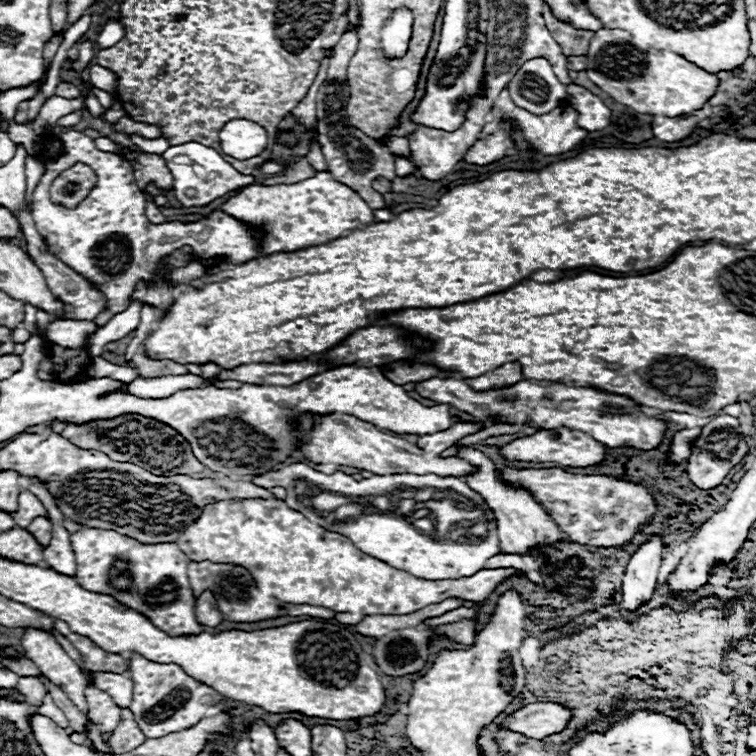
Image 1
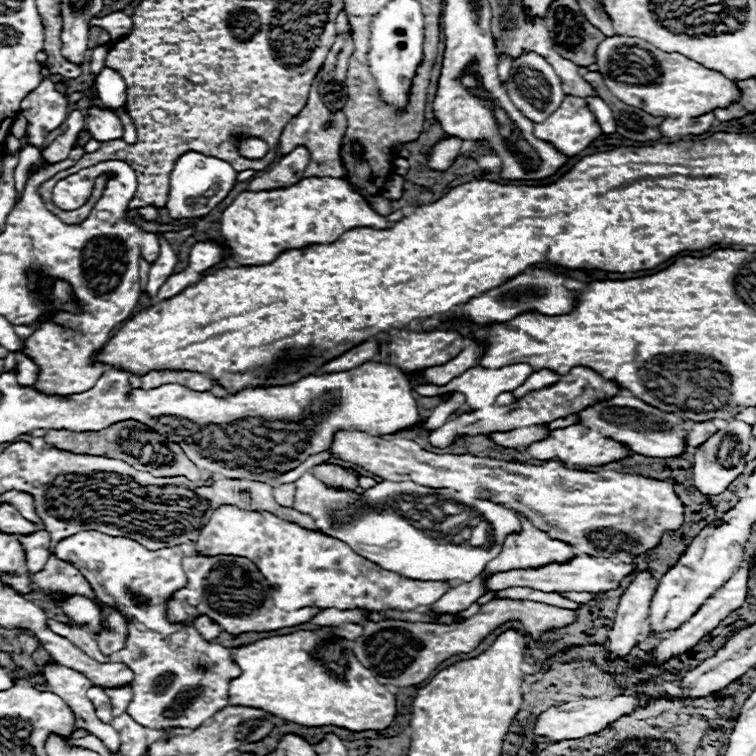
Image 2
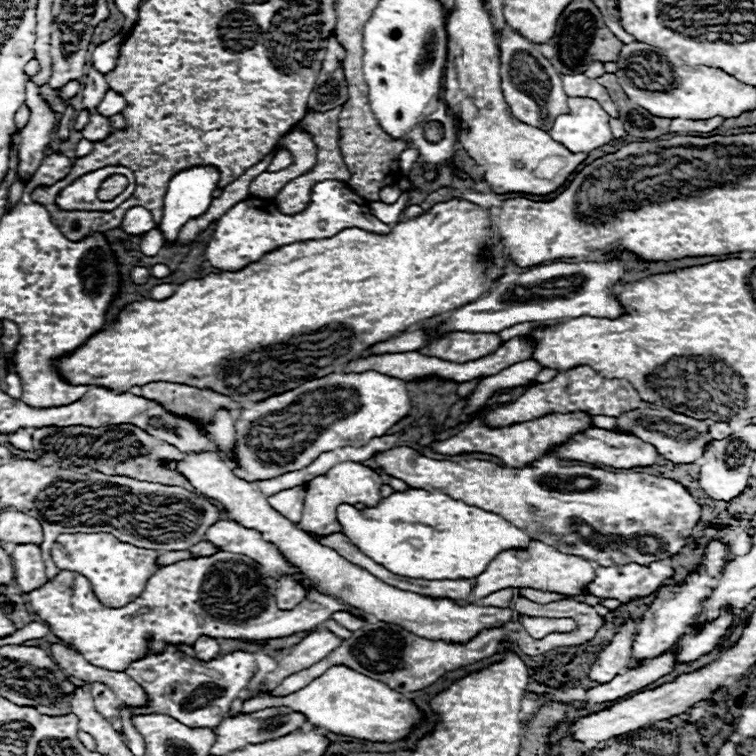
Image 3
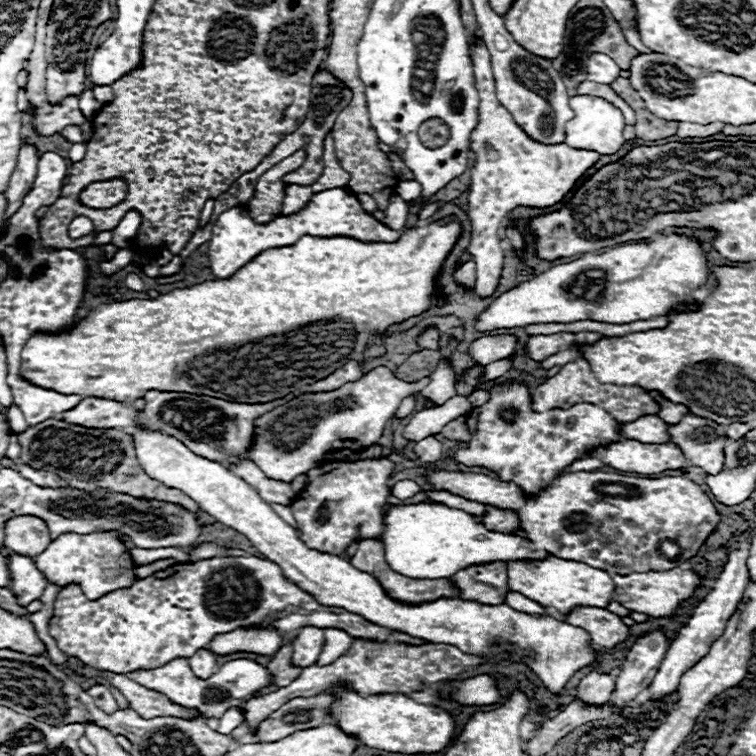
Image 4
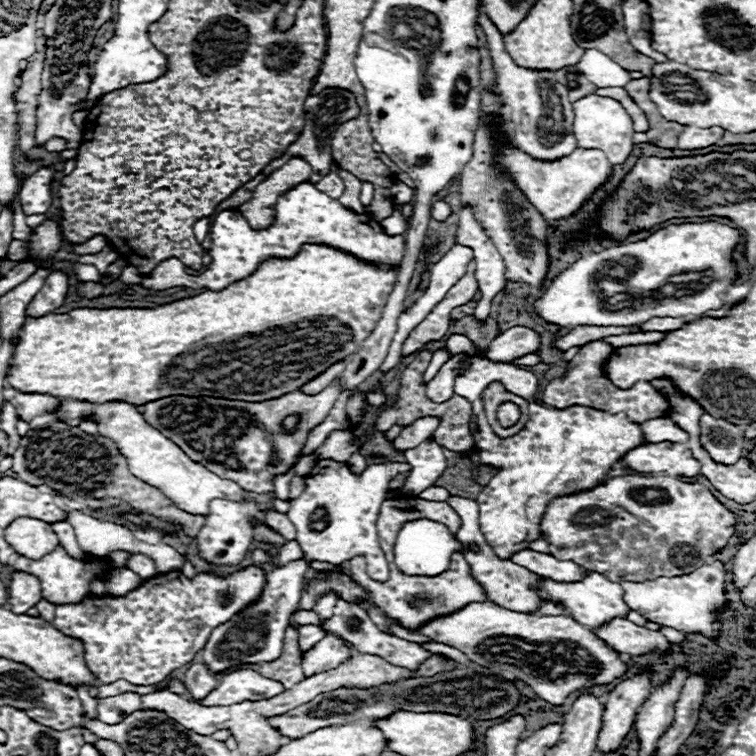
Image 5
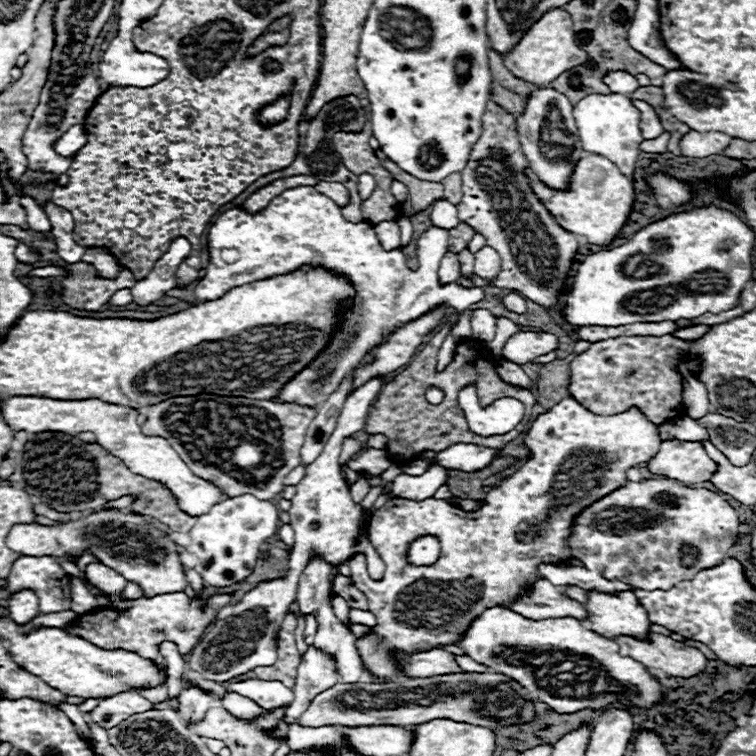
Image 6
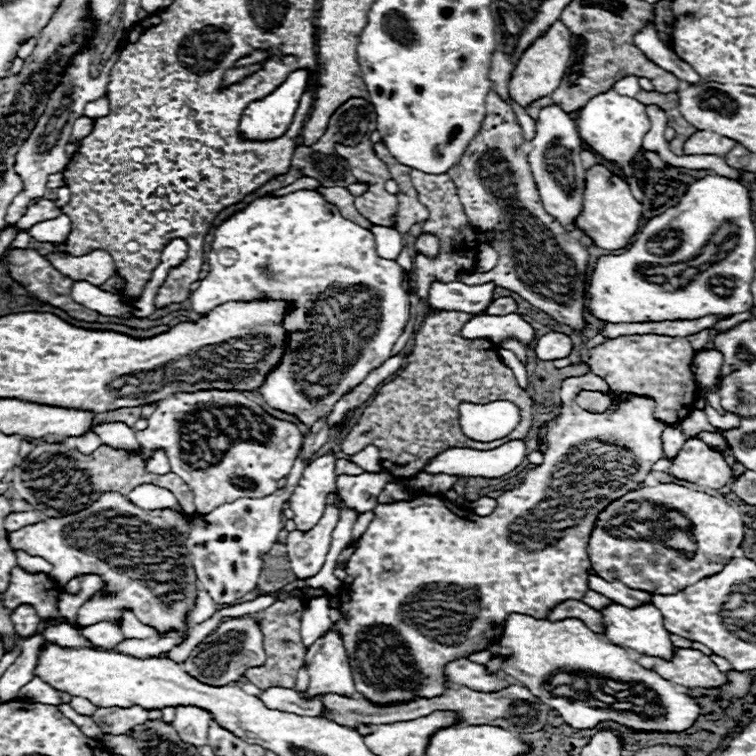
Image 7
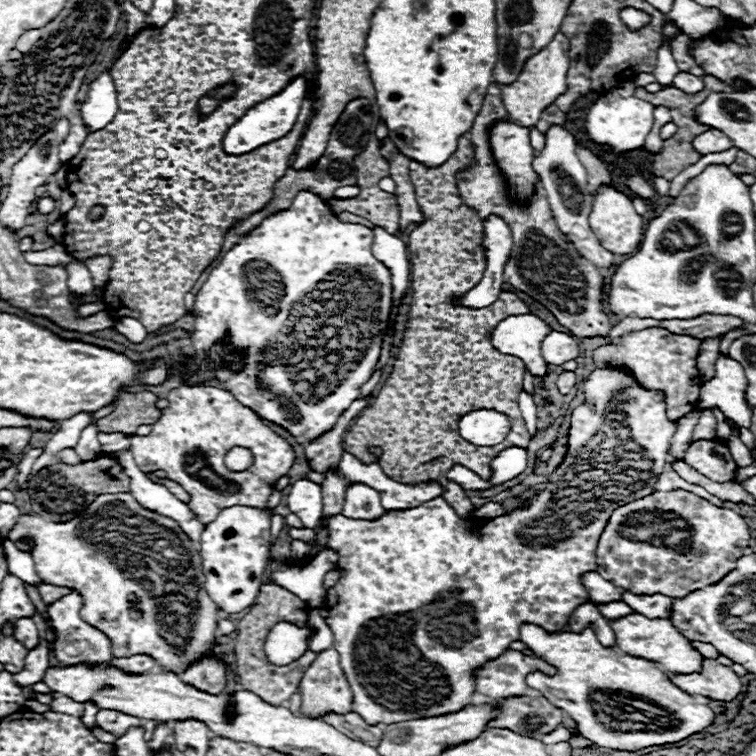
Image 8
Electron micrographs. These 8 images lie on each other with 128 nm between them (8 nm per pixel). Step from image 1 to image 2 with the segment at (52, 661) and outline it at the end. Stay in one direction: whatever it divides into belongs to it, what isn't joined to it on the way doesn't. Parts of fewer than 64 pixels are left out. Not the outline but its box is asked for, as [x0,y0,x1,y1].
[42,662,120,754]

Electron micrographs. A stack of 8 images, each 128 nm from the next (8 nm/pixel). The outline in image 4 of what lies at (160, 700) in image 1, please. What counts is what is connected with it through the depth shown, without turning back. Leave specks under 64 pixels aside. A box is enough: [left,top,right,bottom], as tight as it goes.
[36,532,270,718]

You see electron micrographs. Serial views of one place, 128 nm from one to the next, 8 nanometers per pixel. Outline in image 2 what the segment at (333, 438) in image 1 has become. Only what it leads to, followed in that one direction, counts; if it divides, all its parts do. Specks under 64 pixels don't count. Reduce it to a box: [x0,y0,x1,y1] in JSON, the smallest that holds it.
[330,432,684,558]

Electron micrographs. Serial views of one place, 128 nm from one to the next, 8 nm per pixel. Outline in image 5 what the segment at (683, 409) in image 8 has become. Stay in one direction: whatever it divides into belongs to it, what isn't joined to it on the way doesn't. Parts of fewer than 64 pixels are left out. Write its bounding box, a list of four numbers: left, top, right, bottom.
[542,340,670,424]

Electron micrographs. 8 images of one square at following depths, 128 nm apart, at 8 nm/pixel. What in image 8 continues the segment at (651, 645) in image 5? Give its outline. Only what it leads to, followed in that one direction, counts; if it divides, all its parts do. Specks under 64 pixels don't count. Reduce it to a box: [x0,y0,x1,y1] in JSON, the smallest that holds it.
[672,660,742,702]

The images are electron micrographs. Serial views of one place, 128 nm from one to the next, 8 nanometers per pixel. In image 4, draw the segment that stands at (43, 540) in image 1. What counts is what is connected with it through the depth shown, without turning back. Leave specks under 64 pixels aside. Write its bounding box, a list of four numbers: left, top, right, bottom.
[10,554,46,606]

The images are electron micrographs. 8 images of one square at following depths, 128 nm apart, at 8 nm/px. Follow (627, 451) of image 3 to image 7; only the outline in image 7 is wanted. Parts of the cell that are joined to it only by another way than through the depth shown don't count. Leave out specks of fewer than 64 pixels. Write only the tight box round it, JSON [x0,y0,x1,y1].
[670,438,730,490]

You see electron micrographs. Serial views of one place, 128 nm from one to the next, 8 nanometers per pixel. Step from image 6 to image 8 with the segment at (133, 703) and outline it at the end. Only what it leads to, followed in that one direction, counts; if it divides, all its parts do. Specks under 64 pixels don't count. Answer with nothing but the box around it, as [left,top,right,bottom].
[96,710,142,736]

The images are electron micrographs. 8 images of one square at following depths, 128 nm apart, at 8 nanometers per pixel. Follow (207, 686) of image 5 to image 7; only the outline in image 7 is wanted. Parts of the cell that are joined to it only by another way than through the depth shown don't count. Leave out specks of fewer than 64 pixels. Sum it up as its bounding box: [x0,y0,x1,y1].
[172,708,212,748]

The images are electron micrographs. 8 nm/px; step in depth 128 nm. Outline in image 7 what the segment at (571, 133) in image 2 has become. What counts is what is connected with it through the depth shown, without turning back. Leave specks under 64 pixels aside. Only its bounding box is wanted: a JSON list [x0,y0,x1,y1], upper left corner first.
[578,90,650,202]

